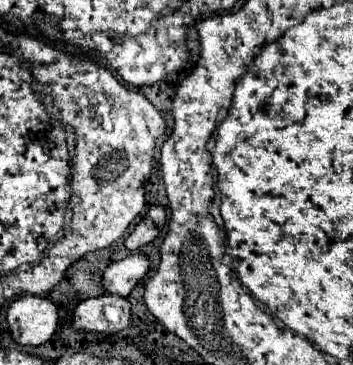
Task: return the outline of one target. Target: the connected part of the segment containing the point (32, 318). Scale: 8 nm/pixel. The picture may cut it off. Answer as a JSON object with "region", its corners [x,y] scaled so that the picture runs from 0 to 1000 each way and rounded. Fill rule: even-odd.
{"region":[[[68,808],[23,841],[23,901],[34,934],[74,951],[108,951],[142,934],[164,890],[164,858],[130,814]]]}

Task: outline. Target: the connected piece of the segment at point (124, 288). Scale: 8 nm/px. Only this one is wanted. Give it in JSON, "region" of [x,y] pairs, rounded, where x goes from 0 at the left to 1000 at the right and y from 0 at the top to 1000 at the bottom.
{"region":[[[374,693],[368,704],[312,721],[300,732],[289,753],[289,781],[300,803],[357,814],[385,786],[385,775],[414,753],[419,732],[425,732],[425,715],[414,699]]]}

